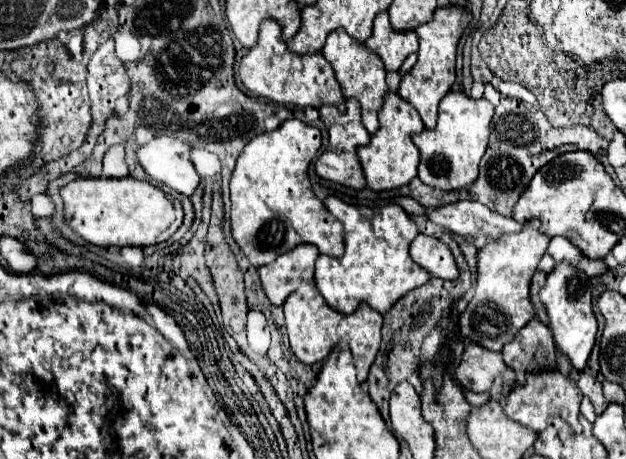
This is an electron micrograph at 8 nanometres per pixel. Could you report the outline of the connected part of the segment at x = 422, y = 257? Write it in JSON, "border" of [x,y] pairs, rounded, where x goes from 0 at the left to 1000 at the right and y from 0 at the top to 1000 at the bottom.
{"border":[[[669,508],[660,521],[653,551],[666,577],[673,577],[682,595],[688,595],[688,603],[727,608],[733,599],[720,547],[714,542],[711,529],[704,529],[695,516],[682,516]]]}

